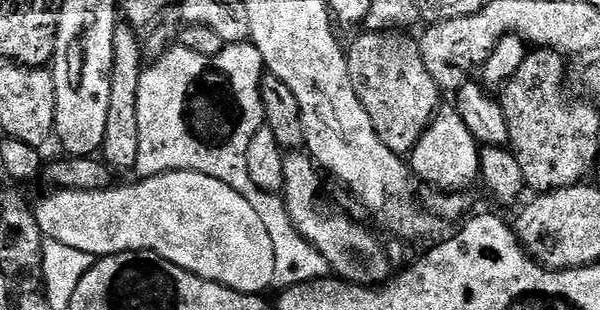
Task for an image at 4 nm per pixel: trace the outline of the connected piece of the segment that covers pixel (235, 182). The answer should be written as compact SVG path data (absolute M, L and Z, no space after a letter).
M250 42L229 44L221 55L213 56L200 56L193 54L193 50L171 46L152 64L155 64L152 68L150 65L144 69L137 90L141 150L137 154L135 172L143 178L159 176L163 172L196 172L217 178L217 182L225 182L225 186L237 190L237 194L241 194L241 198L253 206L257 218L265 222L265 230L269 230L269 239L273 241L275 279L283 288L328 279L332 270L325 254L321 254L321 250L317 250L300 234L282 195L261 190L261 186L257 186L249 176L246 157L249 154L249 142L253 142L253 134L257 134L257 130L265 124L261 90L265 65L255 45Z

